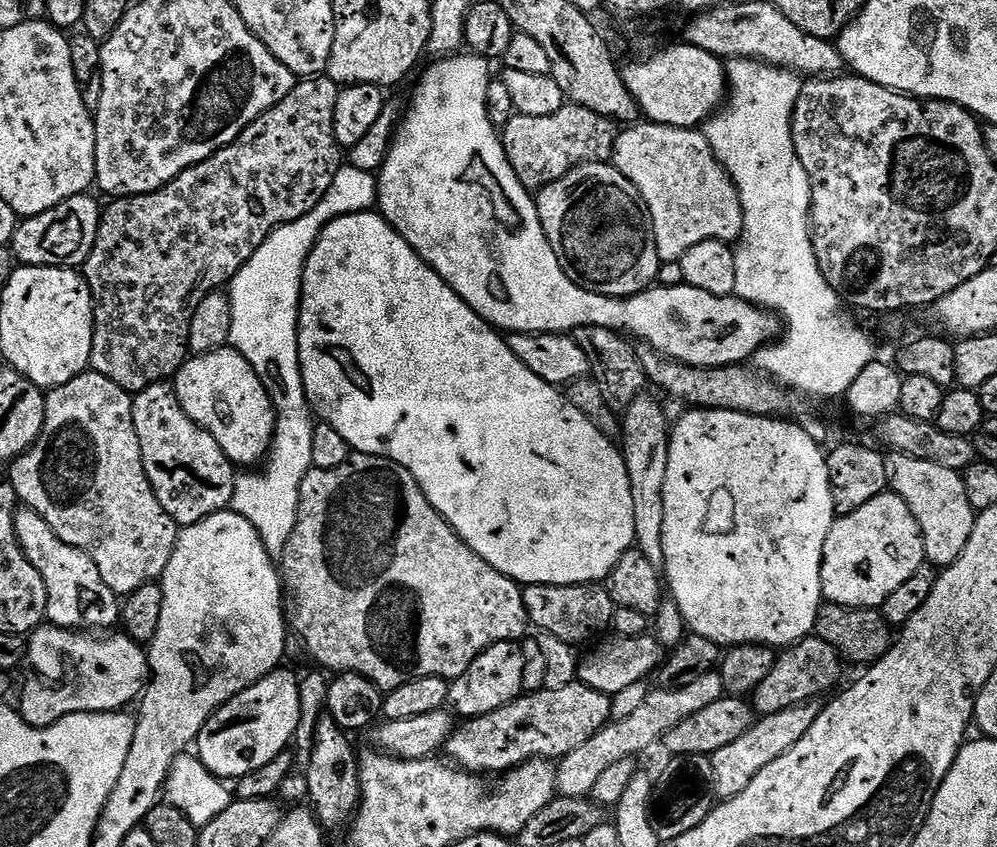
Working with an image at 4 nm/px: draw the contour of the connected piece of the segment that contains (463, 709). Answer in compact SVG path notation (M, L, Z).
M507 640L490 646L474 661L457 680L451 681L448 686L447 707L457 717L471 718L490 714L524 692L522 686L522 669L526 666L523 647L519 643Z

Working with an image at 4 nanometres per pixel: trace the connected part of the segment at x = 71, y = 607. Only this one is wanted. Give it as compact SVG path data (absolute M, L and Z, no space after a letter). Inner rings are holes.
M17 507L14 534L18 538L18 546L22 554L26 554L30 566L34 566L34 570L42 574L42 582L46 582L46 602L48 603L46 620L49 625L92 634L100 630L96 628L112 628L115 624L117 626L121 623L121 601L116 593L110 590L110 586L102 582L102 574L98 574L98 566L94 566L94 562L85 552L62 542L62 538L58 538L58 534L50 530L50 522L46 522L42 514L38 514L32 508Z

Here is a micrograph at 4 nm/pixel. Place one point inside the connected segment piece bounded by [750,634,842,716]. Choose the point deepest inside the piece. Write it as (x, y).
(810, 668)

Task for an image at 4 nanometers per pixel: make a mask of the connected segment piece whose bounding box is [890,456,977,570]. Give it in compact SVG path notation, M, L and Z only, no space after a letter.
M900 456L897 464L893 463L890 468L890 488L897 492L910 506L914 518L918 518L920 529L924 535L924 554L929 565L943 570L960 557L962 550L966 550L966 542L973 533L976 524L976 513L970 506L970 500L966 497L966 486L961 473L954 470L946 470L946 466L934 466L934 462L922 462L918 458Z

